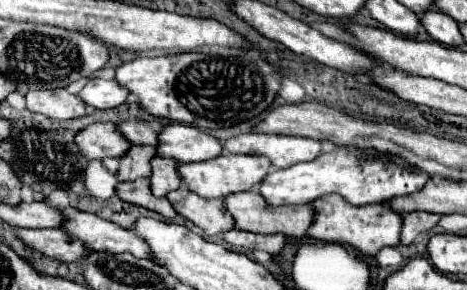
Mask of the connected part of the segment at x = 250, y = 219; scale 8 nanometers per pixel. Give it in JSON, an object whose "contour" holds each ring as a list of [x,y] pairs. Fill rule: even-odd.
{"contour":[[[242,191],[242,193],[232,193],[230,197],[224,197],[224,205],[226,211],[234,217],[236,221],[236,229],[242,231],[252,231],[252,233],[262,233],[262,235],[270,235],[270,233],[282,233],[286,237],[294,237],[294,239],[302,239],[312,223],[314,211],[312,205],[284,205],[284,207],[270,207],[266,205],[266,201],[262,199],[262,195],[258,191]]]}

